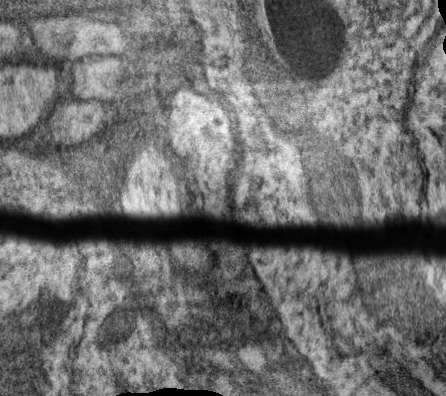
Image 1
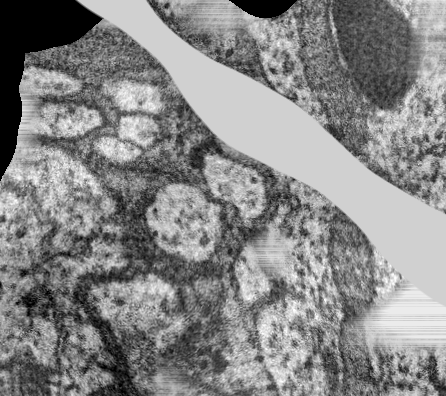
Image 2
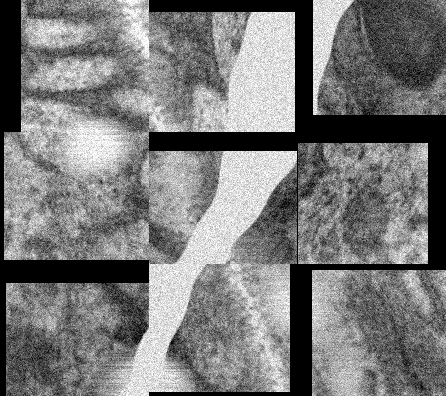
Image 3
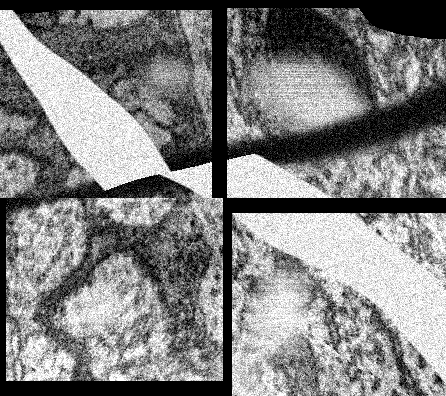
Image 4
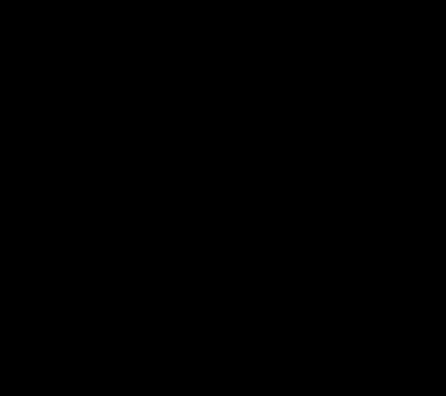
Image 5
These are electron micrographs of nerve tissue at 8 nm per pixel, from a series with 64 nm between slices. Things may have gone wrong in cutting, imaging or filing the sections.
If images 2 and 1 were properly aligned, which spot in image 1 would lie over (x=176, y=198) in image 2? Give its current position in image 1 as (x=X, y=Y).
(x=143, y=165)

